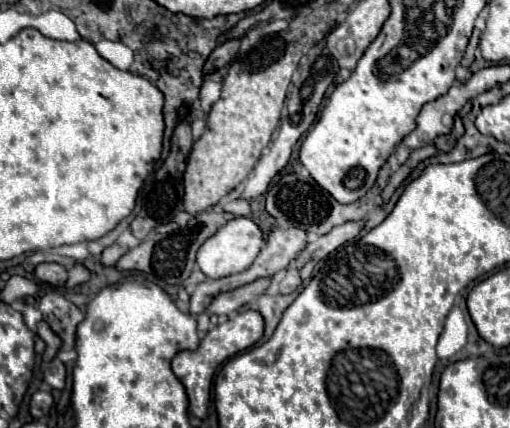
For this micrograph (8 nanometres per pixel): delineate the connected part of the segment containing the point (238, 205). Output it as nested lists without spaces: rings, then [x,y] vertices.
[[[225,200],[223,210],[231,212],[233,216],[251,216],[251,206],[245,200]]]

